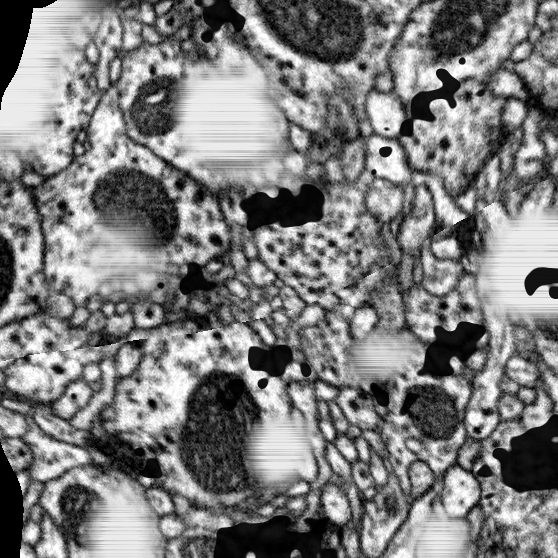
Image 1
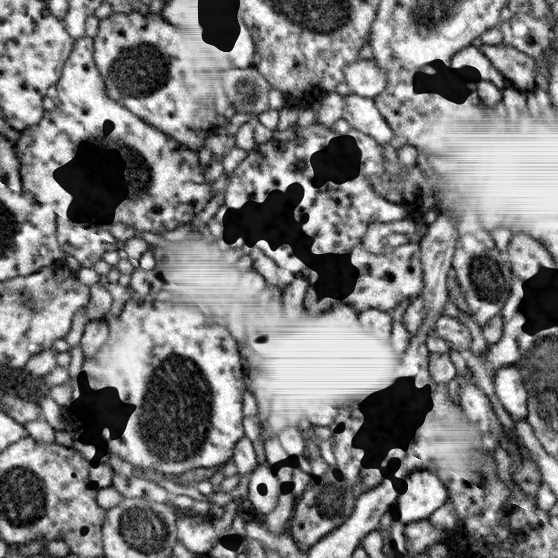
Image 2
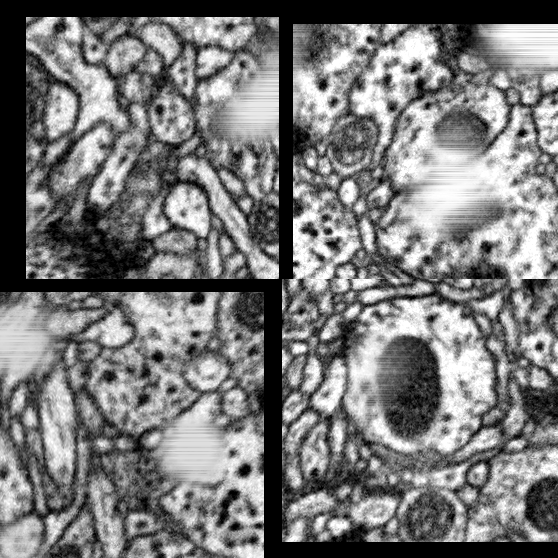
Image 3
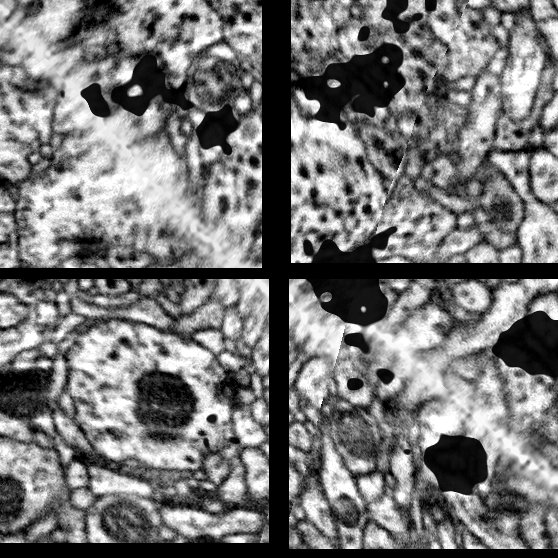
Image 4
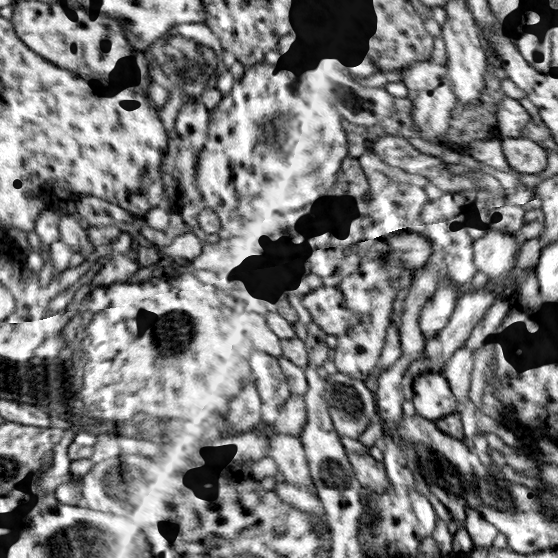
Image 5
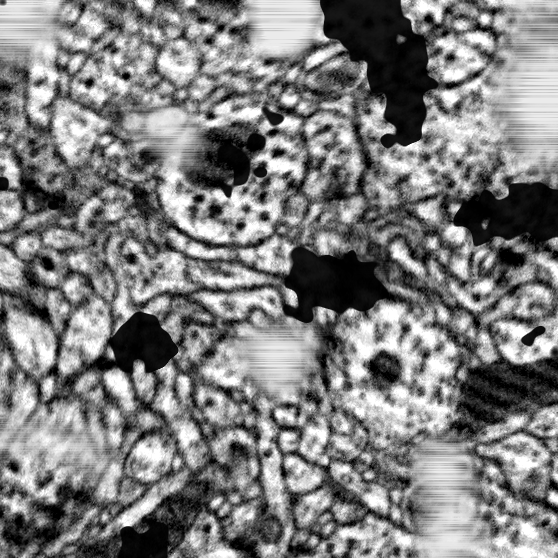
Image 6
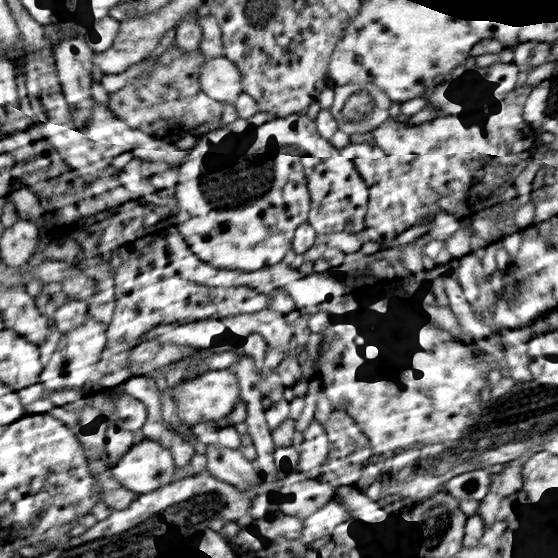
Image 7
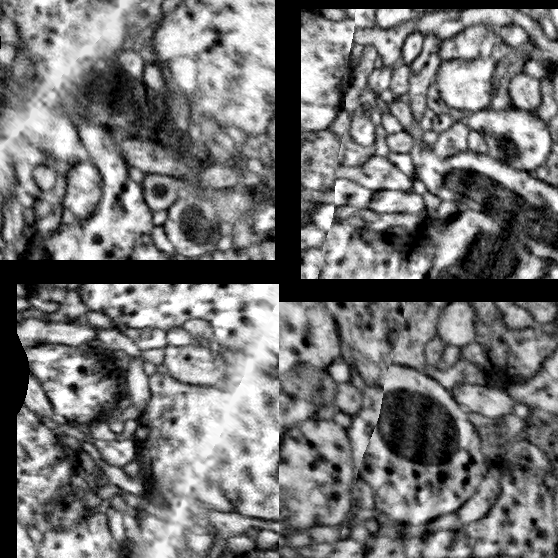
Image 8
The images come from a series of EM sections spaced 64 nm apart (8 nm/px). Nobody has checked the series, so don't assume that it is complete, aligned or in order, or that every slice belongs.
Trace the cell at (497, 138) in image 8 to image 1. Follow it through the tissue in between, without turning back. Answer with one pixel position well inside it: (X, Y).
(460, 493)

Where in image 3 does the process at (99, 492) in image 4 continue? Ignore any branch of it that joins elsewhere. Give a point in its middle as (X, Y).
(452, 478)

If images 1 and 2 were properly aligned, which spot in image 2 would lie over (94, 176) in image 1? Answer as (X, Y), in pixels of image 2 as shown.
(69, 133)

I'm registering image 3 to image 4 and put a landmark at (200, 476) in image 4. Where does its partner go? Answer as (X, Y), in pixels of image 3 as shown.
(369, 451)

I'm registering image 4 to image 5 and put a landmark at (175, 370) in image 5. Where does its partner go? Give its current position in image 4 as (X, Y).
(167, 431)

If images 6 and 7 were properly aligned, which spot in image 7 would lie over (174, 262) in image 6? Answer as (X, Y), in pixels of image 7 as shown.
(181, 292)

